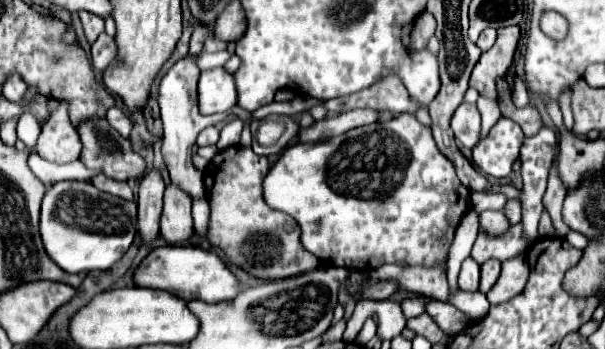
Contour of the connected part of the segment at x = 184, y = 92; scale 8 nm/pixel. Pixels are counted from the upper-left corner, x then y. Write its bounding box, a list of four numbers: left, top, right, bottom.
[159,56,225,196]

